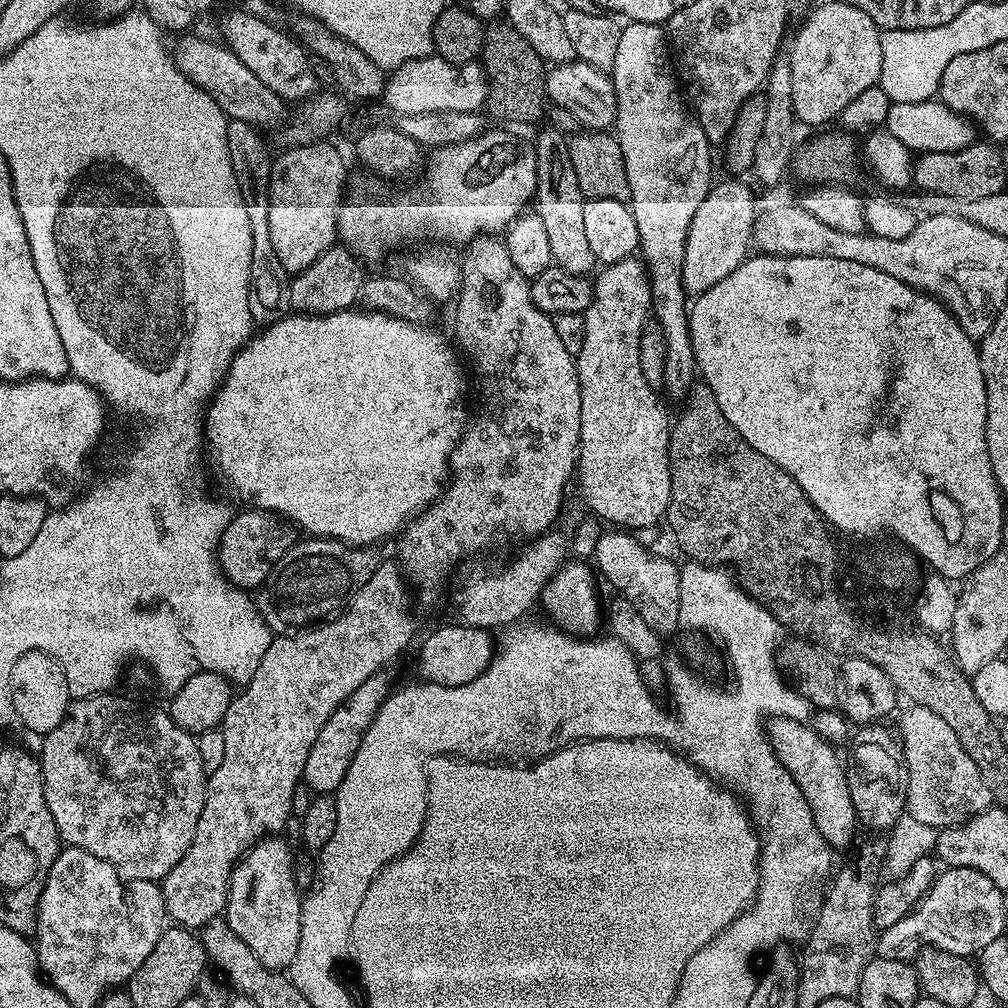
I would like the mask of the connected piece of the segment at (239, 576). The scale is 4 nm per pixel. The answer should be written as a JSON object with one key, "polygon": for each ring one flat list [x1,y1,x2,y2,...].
{"polygon":[[254,507,244,511,248,512,237,511,226,526,216,558,220,562,220,571,232,585,245,590,256,590,268,579,273,566,297,543,298,532,291,520,284,519,276,512,264,512]]}

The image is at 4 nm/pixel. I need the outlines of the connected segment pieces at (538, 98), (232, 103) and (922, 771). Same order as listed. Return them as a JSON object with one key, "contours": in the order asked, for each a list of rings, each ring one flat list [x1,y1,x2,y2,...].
{"contours":[[[492,22,484,29,484,48,479,54,479,59,484,65,484,75,488,78,488,98,486,108,500,120,509,120,512,124,536,124,544,116,546,105,546,65,538,54,534,54,534,46,514,30,514,26,507,22]],[[185,35,173,49,173,59,187,77,199,88,206,90,228,117,257,127,274,126,286,114,286,102,265,85,223,43,210,42,196,36]],[[913,707,911,711,901,718,900,728,898,727,900,747,904,750,904,765,908,768,907,815,918,822,926,823,927,826,943,830,953,828,955,824,964,824,971,816,977,816,993,807,992,795,990,790,986,790,986,782,982,782,982,774,978,774,978,766,974,766,970,754,962,750,962,742,958,742,954,730,950,730,950,726,946,726,945,720,938,718,934,710]]]}

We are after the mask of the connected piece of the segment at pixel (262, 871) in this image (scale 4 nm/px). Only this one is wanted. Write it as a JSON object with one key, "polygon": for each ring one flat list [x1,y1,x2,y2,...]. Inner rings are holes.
{"polygon":[[280,834,266,836,244,853,232,871,228,904,223,911,230,930,234,930,234,934,258,954,260,961,269,966,275,965,275,960,285,960,285,965,291,966,296,960,300,941,302,888,300,892,296,885,292,848,284,838]]}

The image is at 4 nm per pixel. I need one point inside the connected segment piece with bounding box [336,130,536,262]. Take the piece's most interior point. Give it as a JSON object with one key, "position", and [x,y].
{"position":[480,186]}

